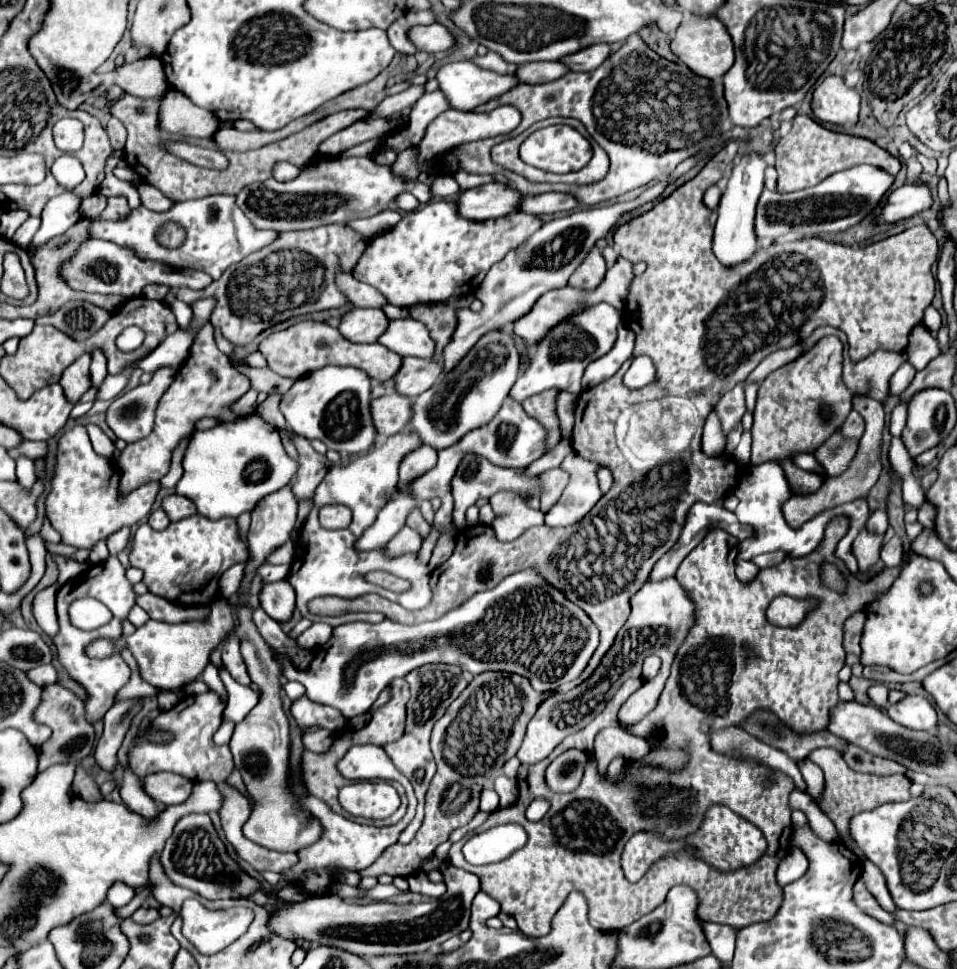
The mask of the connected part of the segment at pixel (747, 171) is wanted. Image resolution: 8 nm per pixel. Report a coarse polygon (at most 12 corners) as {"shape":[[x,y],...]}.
{"shape":[[751,151],[717,207],[713,251],[731,267],[757,249],[755,205],[767,163]]}

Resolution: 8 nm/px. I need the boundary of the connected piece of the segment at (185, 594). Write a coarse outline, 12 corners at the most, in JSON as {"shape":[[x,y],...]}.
{"shape":[[231,517],[139,525],[131,565],[151,593],[209,605],[247,561]]}

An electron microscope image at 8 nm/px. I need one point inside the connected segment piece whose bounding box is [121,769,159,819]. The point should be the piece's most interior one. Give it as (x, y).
(135, 798)

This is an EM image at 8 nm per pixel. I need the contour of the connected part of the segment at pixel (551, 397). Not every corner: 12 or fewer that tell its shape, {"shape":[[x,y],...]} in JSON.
{"shape":[[557,389],[521,401],[547,431],[547,451],[561,441]]}

